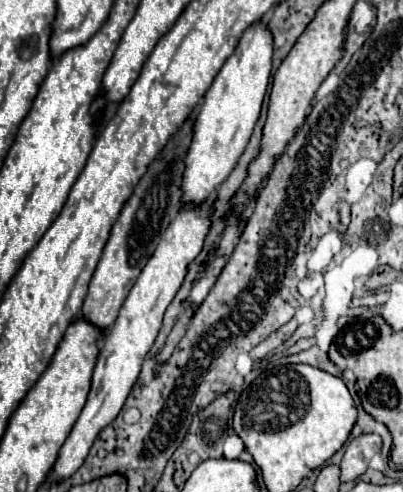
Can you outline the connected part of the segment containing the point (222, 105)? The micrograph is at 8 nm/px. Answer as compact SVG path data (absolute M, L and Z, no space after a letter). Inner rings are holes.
M251 25L243 33L235 53L225 61L213 85L205 93L199 115L195 115L193 121L193 139L185 155L185 173L181 179L181 205L199 207L201 203L205 203L215 193L215 189L229 177L241 153L245 151L255 121L259 119L261 103L271 77L271 41L273 37L267 31L267 25Z

